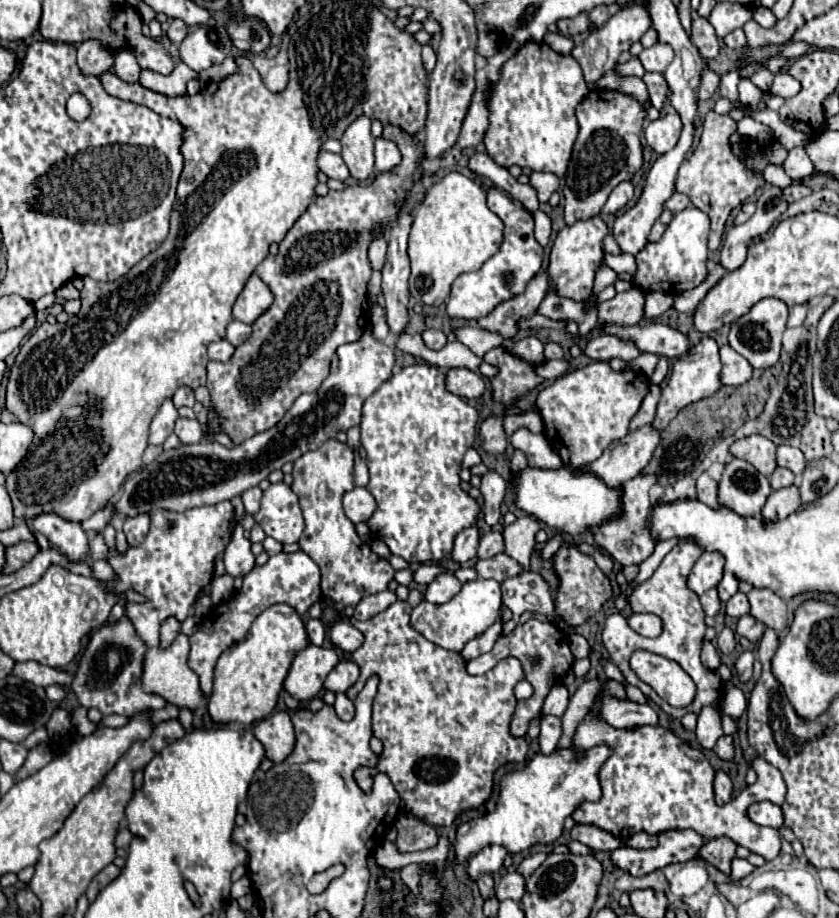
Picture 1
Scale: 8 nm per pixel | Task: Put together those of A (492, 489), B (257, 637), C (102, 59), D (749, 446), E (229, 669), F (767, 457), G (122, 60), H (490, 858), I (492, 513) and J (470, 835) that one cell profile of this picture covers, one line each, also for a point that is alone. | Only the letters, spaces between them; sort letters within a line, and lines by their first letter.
A I
B E
C
D F
G
H
J

